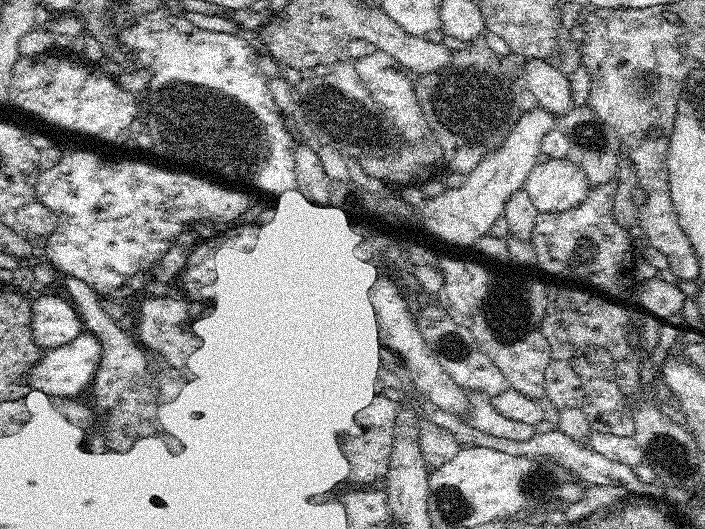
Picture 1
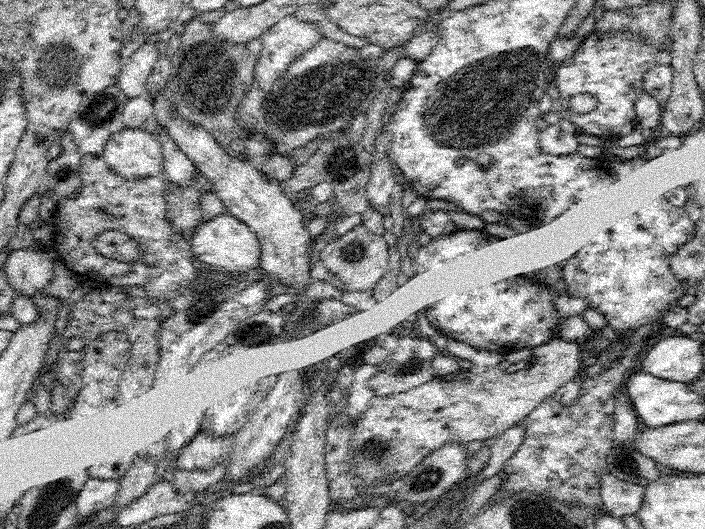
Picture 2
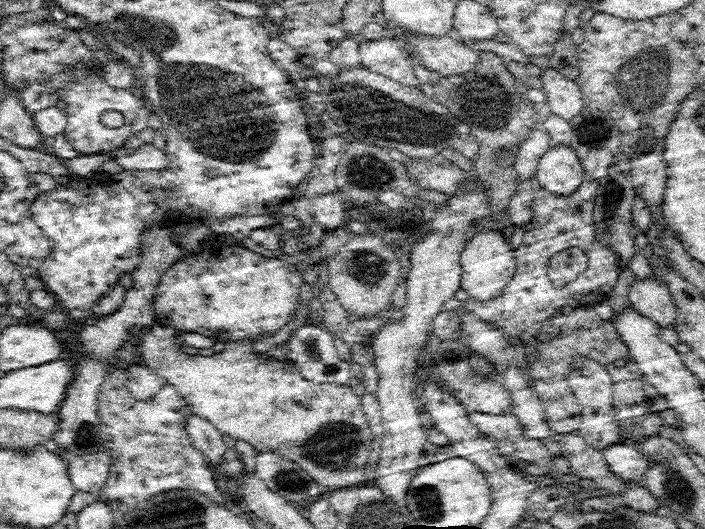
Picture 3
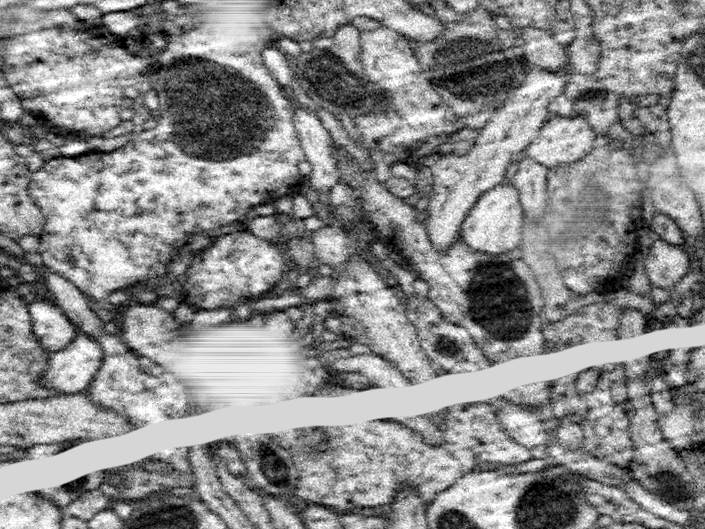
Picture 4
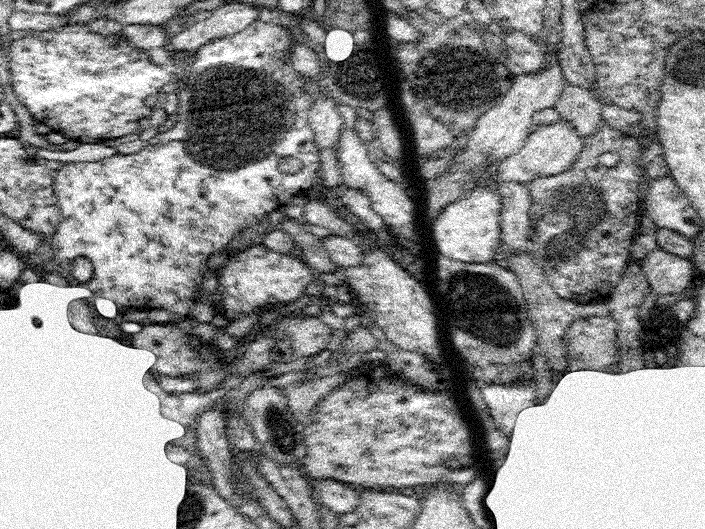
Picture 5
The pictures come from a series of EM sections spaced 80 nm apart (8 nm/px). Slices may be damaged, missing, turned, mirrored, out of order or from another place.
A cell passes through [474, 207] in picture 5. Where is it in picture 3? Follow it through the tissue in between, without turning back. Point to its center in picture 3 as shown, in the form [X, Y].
[488, 264]

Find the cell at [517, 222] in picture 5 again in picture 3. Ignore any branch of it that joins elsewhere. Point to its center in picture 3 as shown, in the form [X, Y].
[526, 159]

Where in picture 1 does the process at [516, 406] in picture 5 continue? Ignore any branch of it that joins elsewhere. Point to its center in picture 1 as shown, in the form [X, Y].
[513, 406]

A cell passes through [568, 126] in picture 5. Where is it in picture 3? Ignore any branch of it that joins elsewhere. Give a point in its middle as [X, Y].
[559, 169]

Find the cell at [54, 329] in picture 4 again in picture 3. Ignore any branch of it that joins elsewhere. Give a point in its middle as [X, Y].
[19, 347]

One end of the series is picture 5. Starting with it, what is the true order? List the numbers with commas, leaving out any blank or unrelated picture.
5, 4, 1, 2, 3

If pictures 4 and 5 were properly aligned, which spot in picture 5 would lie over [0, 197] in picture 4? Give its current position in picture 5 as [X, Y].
[17, 197]

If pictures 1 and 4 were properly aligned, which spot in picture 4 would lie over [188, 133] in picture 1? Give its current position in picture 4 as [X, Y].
[192, 100]

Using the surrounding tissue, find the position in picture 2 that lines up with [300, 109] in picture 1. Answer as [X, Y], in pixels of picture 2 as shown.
[388, 81]

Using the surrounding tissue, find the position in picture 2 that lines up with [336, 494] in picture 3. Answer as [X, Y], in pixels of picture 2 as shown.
[372, 508]

